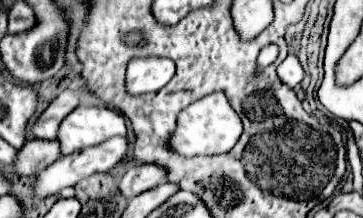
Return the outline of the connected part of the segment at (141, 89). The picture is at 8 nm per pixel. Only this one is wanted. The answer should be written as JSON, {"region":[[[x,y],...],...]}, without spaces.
{"region":[[[134,58],[128,64],[126,88],[130,94],[146,94],[166,86],[166,80],[172,78],[174,62],[168,58]]]}

